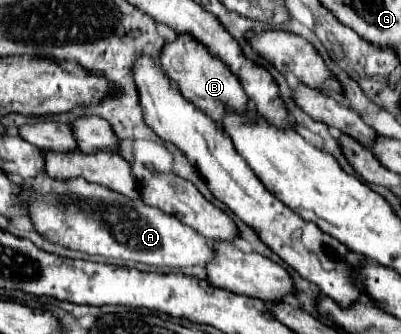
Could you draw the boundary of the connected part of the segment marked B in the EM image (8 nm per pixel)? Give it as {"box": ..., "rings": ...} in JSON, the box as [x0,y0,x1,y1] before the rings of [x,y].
{"box":[161,34,249,126],"rings":[[[177,34],[175,40],[163,44],[161,68],[165,70],[165,74],[171,80],[175,80],[179,84],[181,94],[189,102],[193,102],[197,108],[201,108],[209,118],[213,118],[213,122],[217,126],[221,126],[227,106],[231,106],[233,110],[239,110],[239,112],[247,110],[249,98],[247,98],[239,78],[225,66],[225,62],[221,62],[217,56],[209,54],[205,50],[205,46],[201,46],[201,42],[197,42],[195,38],[189,38],[189,34]]]}

